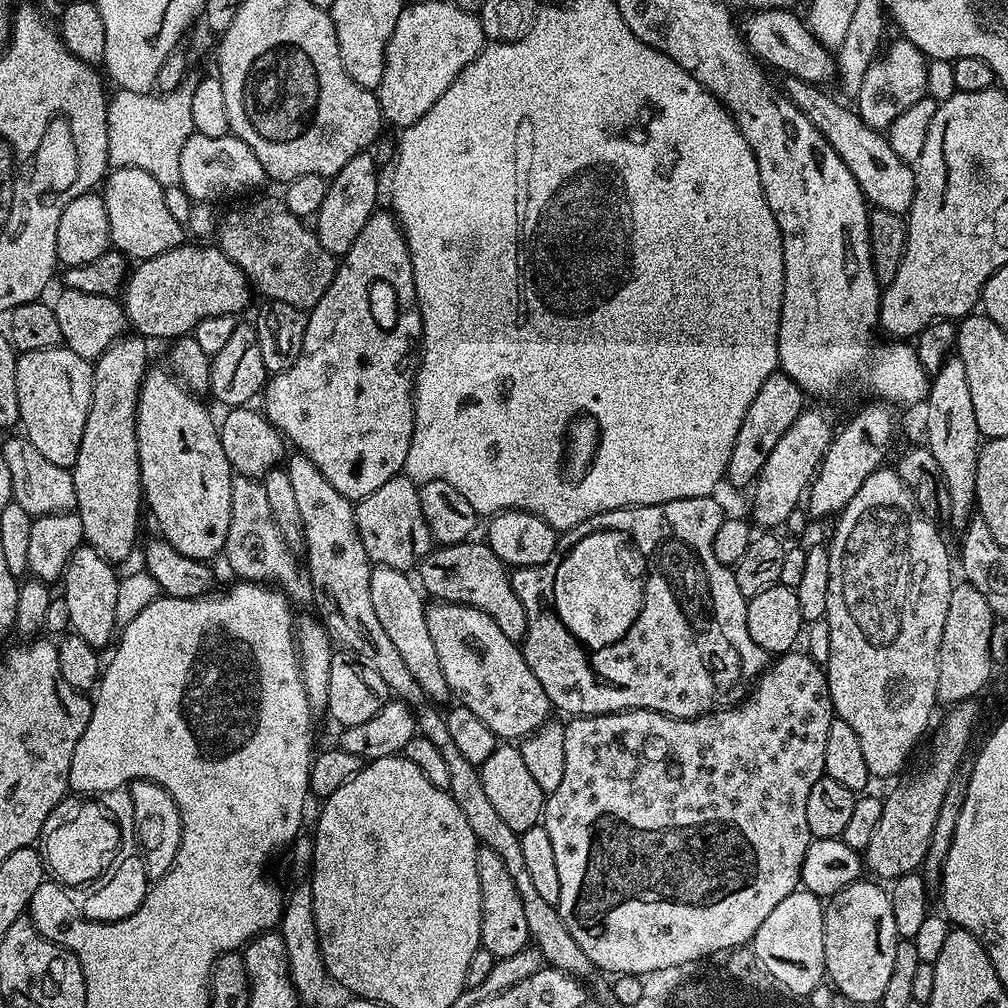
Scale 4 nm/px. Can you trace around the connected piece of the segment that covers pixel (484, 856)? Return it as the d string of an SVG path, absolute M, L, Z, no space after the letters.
M481 847L476 853L476 861L478 862L478 886L482 890L481 945L496 960L510 958L510 954L518 954L530 944L524 903L522 898L518 898L518 886L514 886L514 878L510 878L502 858L498 858L498 854L494 854L492 848Z

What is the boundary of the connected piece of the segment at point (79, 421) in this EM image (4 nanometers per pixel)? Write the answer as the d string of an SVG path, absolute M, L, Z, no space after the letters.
M66 346L19 353L18 410L23 435L54 466L72 469L92 401L93 365Z

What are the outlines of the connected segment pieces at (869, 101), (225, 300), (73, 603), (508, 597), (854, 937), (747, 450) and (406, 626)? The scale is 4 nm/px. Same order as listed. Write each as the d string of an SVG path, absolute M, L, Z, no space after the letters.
M896 38L887 48L888 45L877 55L870 70L866 70L866 78L862 78L862 90L854 101L855 111L859 112L862 122L877 130L886 130L898 118L898 114L910 110L914 102L929 95L929 57L918 50L918 46L903 38Z
M185 242L179 248L166 254L158 254L149 260L141 260L131 269L130 275L122 289L124 314L129 325L145 338L175 341L181 336L189 335L206 318L215 316L236 316L254 296L254 289L248 282L248 276L219 247L203 248L203 243Z
M81 546L76 549L62 577L62 596L66 600L66 610L69 611L69 629L97 650L103 650L108 643L109 647L118 632L116 611L121 577L116 576L112 568L115 568L113 561L106 560L102 554L98 554L98 550Z
M487 542L472 543L445 544L429 552L418 564L419 587L437 601L446 604L465 604L490 614L490 618L498 622L506 638L517 642L523 641L526 634L526 610L522 610L518 594L514 594L509 569L498 558L498 554L490 550Z
M867 879L846 885L824 904L824 971L835 991L853 1005L876 1006L890 983L898 935L889 893Z
M774 371L766 382L762 382L762 390L750 402L750 410L746 410L746 418L742 418L742 427L738 430L738 438L734 442L734 450L730 454L727 483L736 488L747 489L760 475L762 466L766 466L766 458L770 458L770 450L778 446L778 438L794 426L798 414L802 414L806 407L806 393L800 389L798 382L790 378L785 372Z
M383 566L373 567L370 598L374 601L378 622L382 622L382 630L386 630L390 642L398 646L398 654L402 654L402 662L406 662L410 674L414 674L414 682L422 686L429 700L441 702L440 700L449 699L450 696L446 674L442 674L442 666L438 666L438 654L434 654L434 641L430 638L430 630L426 630L425 597L418 591L417 585L413 581L412 585L408 578L408 572L399 572Z

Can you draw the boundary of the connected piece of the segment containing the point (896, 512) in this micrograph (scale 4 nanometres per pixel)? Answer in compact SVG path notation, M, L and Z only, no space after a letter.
M881 466L862 482L858 494L854 494L839 513L837 520L840 521L832 532L832 544L827 545L830 594L826 594L826 671L832 711L858 734L872 778L896 776L903 770L928 723L929 728L933 723L932 711L938 708L938 654L954 583L954 560L948 557L947 542L920 513L916 500L895 467Z

